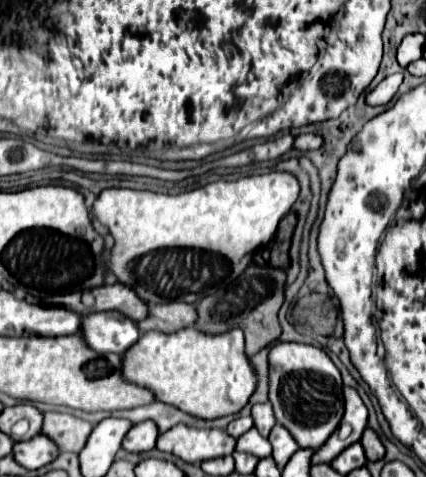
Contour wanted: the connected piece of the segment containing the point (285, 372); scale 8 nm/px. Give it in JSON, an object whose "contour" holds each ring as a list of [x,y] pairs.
{"contour":[[[279,342],[269,352],[271,382],[269,400],[279,424],[293,432],[301,448],[321,448],[337,430],[343,418],[343,380],[341,372],[323,348],[297,342]]]}

